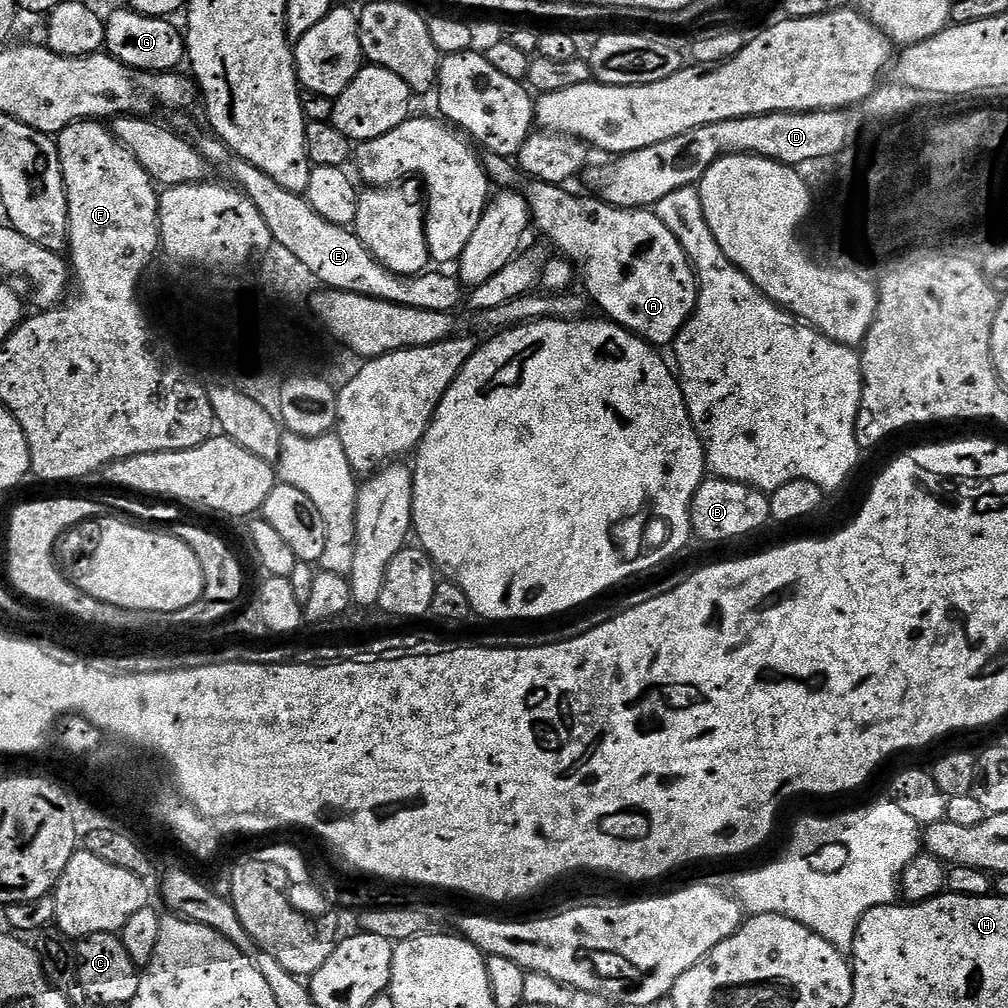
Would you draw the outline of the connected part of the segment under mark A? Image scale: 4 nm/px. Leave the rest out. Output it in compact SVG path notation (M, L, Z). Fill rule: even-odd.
M532 180L529 183L529 188L522 192L523 199L528 205L528 215L534 228L537 228L544 236L549 236L554 243L560 247L559 255L563 259L571 262L574 265L575 271L584 279L584 288L588 291L587 299L597 304L601 308L603 315L611 320L613 324L620 324L628 332L633 332L635 336L642 337L653 346L661 346L660 344L671 345L675 341L676 335L682 330L682 326L692 316L693 310L696 308L696 275L692 271L692 264L688 261L688 256L685 255L680 243L674 234L670 234L670 230L666 230L666 222L662 222L662 218L656 216L655 211L648 208L616 208L614 205L605 202L600 198L592 198L588 204L588 208L575 196L572 192L567 192L567 187L558 184L547 184L541 180Z

